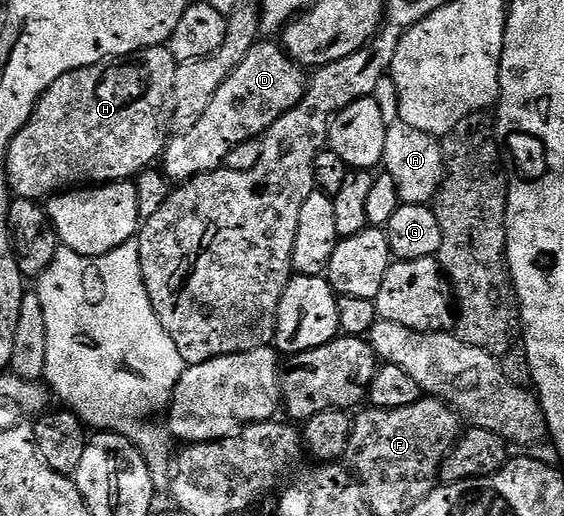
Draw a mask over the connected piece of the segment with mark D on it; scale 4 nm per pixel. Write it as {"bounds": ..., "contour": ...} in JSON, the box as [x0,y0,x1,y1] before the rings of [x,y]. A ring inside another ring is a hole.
{"bounds":[161,39,308,183],"contour":[[[271,39],[256,41],[249,55],[241,59],[233,75],[221,83],[221,91],[213,95],[213,103],[209,103],[205,115],[201,115],[201,123],[184,133],[175,133],[168,140],[161,158],[163,174],[172,183],[182,183],[220,168],[233,147],[262,138],[267,129],[273,127],[281,115],[285,115],[285,111],[297,107],[307,92],[308,80],[304,66],[296,63],[283,50],[282,44],[275,42],[274,45]]]}

